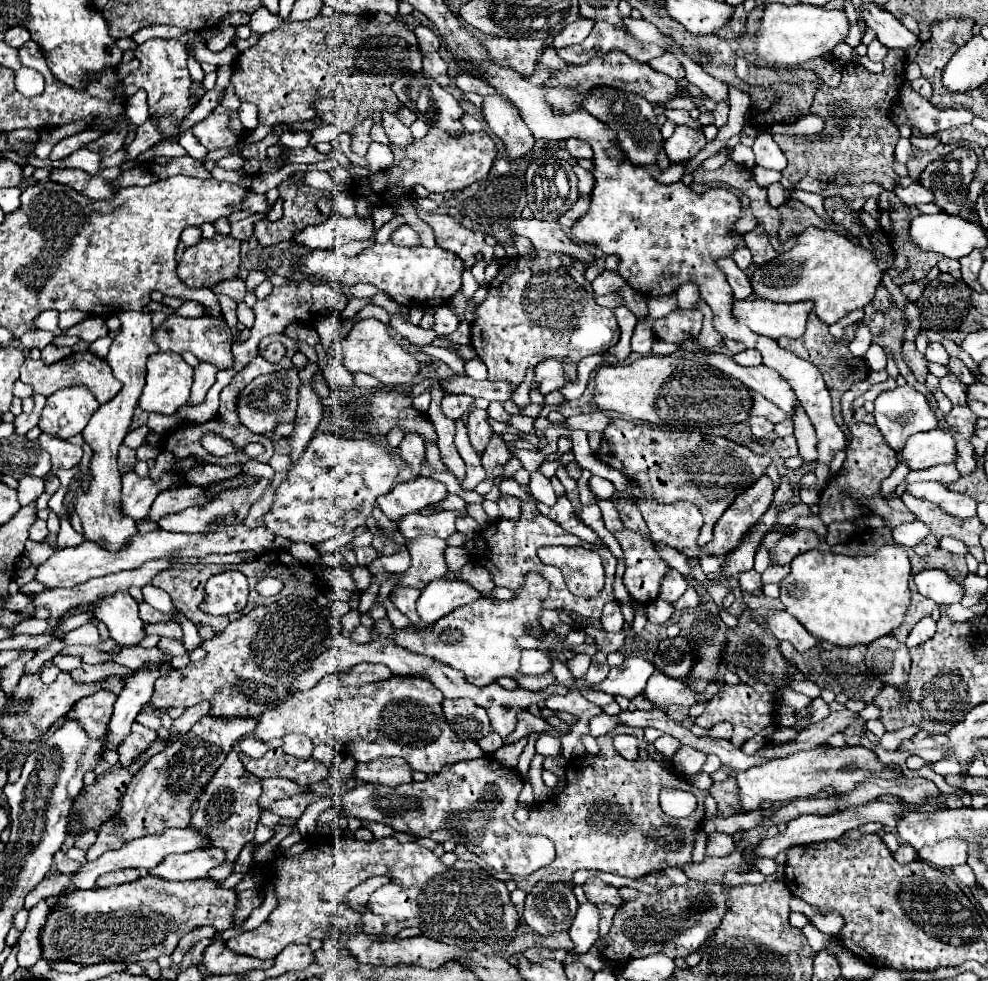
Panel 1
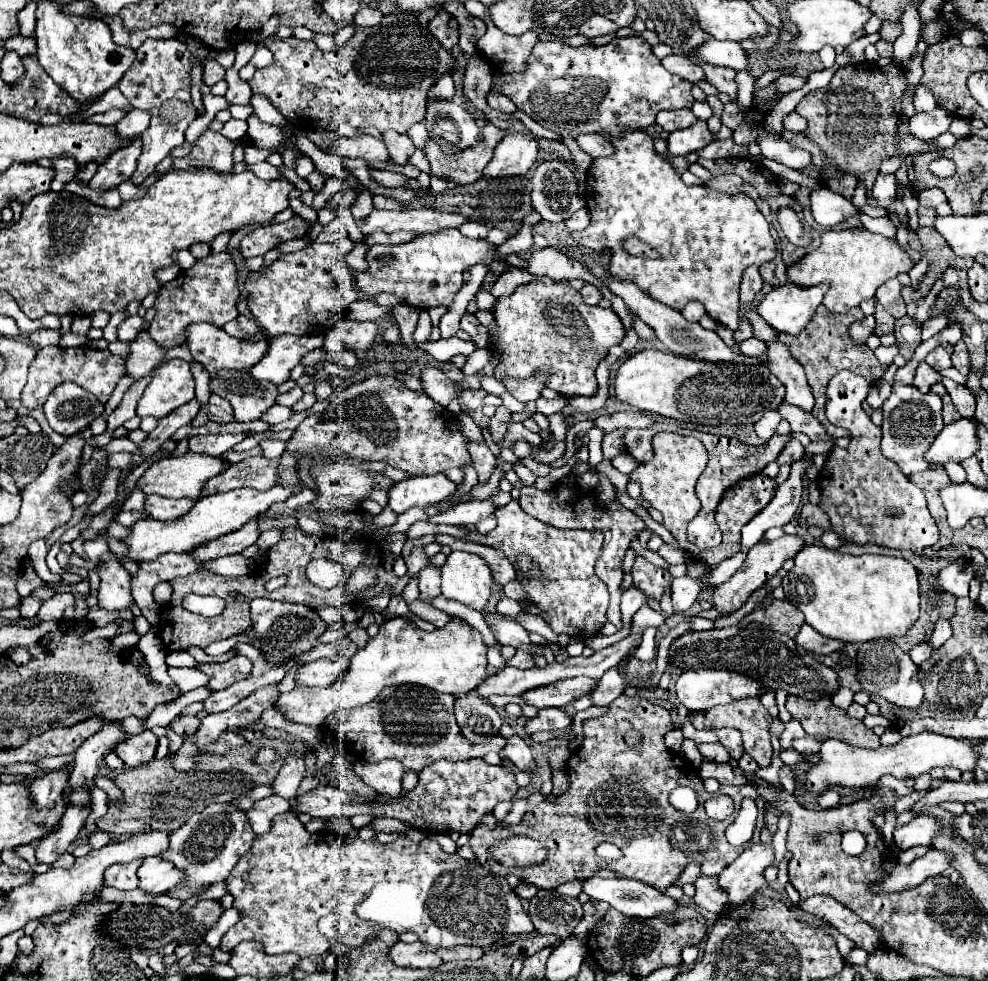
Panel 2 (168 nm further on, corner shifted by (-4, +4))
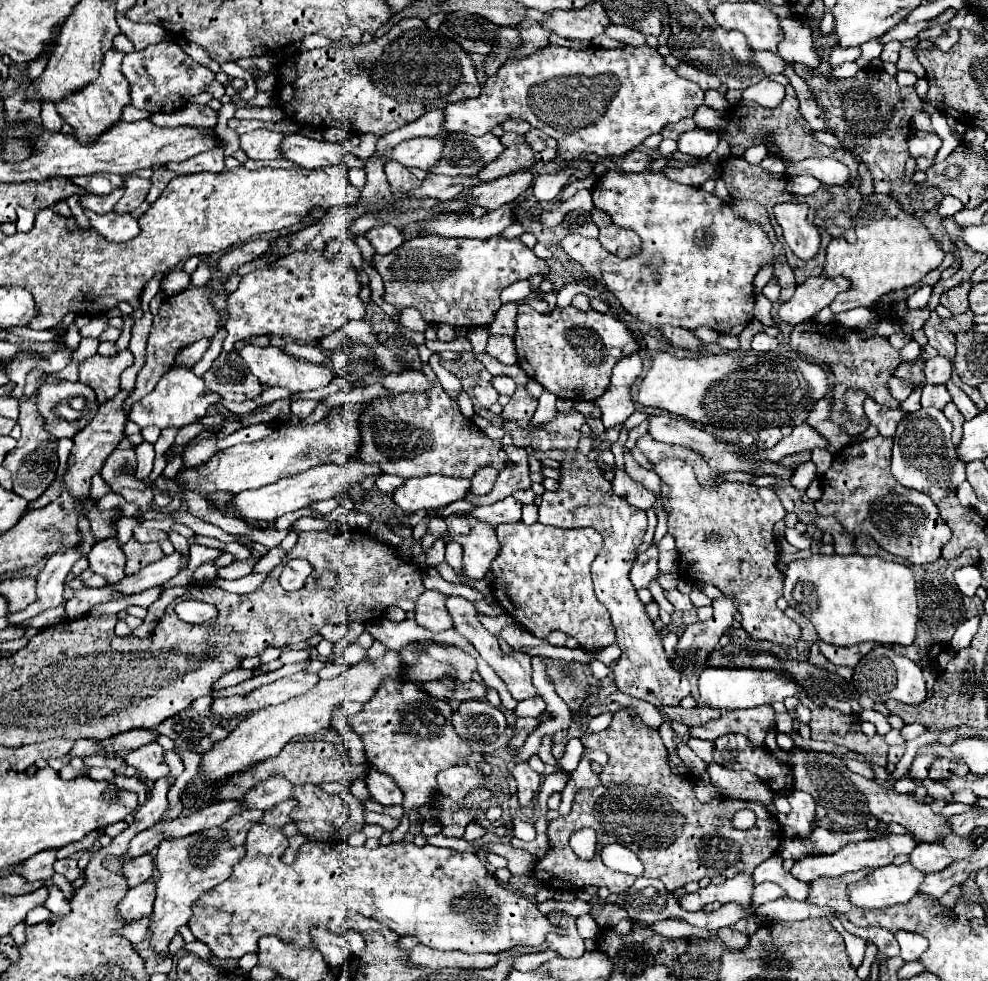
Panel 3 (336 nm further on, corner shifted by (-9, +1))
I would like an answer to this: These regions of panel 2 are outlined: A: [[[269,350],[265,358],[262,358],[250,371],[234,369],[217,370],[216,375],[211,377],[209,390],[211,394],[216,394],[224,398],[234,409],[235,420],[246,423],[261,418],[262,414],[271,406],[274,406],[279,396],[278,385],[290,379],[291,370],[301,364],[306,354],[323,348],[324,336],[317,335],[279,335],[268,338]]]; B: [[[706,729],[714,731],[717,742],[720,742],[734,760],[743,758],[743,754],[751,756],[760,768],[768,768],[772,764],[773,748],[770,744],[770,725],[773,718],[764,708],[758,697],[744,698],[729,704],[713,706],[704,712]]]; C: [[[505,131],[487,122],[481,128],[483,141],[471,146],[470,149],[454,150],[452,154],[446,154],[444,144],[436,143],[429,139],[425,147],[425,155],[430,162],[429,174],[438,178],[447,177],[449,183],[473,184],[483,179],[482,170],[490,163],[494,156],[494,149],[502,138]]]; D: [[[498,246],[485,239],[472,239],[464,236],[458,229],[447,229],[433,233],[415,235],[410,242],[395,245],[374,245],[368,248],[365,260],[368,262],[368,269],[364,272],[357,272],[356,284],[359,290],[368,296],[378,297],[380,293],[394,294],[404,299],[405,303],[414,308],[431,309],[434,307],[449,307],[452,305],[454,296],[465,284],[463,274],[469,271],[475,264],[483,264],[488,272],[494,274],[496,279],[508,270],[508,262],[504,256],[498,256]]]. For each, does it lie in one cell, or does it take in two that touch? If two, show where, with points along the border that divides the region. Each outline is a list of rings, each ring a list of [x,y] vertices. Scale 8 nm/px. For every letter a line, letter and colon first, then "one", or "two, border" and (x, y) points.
A: two, border (249, 371), (255, 378), (269, 380), (277, 385)
B: two, border (712, 730), (724, 726), (734, 727), (741, 734), (742, 746), (745, 752)
C: one
D: one

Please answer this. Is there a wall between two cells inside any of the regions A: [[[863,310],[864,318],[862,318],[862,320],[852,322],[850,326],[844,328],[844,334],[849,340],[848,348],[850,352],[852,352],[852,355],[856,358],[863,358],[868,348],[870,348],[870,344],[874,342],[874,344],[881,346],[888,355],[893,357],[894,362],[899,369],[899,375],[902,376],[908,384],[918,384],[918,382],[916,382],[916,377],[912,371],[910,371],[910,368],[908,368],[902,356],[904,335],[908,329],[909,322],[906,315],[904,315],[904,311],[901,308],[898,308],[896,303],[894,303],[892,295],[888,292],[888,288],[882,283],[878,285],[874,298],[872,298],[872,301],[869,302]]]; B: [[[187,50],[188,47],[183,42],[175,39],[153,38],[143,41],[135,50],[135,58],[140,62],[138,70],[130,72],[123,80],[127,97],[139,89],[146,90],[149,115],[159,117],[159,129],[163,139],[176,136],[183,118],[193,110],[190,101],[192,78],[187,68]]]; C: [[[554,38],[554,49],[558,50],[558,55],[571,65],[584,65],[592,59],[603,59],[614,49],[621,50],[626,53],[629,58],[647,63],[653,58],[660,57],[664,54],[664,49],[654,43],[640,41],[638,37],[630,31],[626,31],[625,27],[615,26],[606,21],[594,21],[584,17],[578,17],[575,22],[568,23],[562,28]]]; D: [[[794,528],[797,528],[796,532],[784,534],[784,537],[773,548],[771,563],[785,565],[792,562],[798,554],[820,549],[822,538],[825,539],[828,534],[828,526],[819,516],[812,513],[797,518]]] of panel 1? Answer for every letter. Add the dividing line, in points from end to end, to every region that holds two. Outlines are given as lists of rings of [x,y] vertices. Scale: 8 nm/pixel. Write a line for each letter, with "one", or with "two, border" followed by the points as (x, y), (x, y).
A: two, border (849, 340), (853, 338), (855, 331), (863, 324), (869, 330), (872, 342)
B: one
C: two, border (595, 21), (583, 40), (579, 43), (561, 47), (558, 50)
D: two, border (797, 529), (811, 529), (822, 537)

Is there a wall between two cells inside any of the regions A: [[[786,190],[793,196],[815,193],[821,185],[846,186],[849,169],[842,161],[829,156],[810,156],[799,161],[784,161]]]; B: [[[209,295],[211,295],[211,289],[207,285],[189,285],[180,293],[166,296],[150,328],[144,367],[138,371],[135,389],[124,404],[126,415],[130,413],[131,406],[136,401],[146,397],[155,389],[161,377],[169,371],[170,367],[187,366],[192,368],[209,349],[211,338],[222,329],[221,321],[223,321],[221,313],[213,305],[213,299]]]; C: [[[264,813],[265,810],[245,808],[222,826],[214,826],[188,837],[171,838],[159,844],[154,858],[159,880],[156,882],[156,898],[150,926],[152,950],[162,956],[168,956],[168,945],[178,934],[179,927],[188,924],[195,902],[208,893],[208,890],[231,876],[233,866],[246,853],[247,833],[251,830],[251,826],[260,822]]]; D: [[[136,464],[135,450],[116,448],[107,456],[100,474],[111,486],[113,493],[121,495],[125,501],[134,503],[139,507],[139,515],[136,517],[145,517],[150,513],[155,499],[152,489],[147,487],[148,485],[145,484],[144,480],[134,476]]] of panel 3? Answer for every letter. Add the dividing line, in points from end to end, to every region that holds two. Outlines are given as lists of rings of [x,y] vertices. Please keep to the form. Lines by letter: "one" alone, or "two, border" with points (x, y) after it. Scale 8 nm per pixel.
A: two, border (787, 177), (810, 174), (822, 183)
B: two, border (210, 338), (204, 336), (185, 345), (174, 356), (171, 366)
C: two, border (222, 826), (225, 837), (233, 845), (244, 844)
D: one

